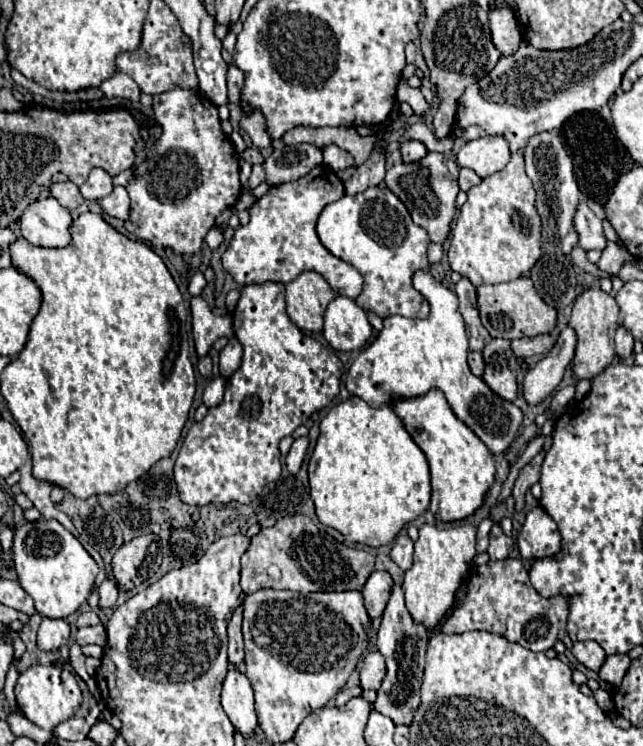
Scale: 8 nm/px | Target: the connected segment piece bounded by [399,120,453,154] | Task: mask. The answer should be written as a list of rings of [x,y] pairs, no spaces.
[[[423,120],[411,124],[405,128],[403,136],[399,138],[399,142],[405,142],[405,140],[419,140],[427,146],[427,150],[433,150],[433,152],[441,152],[441,154],[449,154],[451,148],[453,148],[453,136],[447,136],[443,140],[435,138],[433,132],[423,124]]]

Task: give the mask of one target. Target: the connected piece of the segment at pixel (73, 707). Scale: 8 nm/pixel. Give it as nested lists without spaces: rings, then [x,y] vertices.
[[[39,664],[39,666],[27,668],[17,680],[15,696],[17,696],[17,704],[23,710],[25,718],[43,730],[53,730],[57,724],[69,720],[83,702],[81,688],[77,684],[75,674],[67,668],[53,666],[53,664],[51,666]]]

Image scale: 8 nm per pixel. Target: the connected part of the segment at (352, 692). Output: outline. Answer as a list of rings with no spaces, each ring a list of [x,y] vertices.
[[[345,688],[345,690],[341,690],[341,692],[337,694],[337,698],[335,698],[335,706],[341,708],[341,706],[347,704],[353,696],[359,696],[359,694],[361,694],[361,688]]]

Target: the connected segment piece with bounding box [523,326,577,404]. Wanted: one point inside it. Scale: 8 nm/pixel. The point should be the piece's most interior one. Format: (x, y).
(542, 379)

